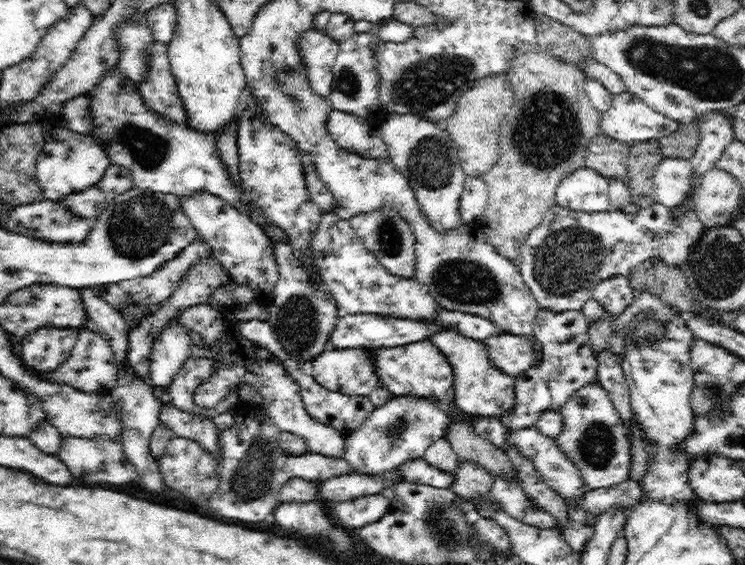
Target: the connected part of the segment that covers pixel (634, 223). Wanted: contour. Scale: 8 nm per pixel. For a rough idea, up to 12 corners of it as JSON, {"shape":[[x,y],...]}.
{"shape":[[556,205],[518,268],[540,309],[580,311],[640,263],[684,264],[693,209]]}

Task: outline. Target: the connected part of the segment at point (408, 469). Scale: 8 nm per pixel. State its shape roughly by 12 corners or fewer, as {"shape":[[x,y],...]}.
{"shape":[[423,458],[397,470],[406,482],[448,489],[452,472],[442,472]]}

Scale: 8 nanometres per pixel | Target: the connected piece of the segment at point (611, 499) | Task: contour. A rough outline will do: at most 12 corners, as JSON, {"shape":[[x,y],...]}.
{"shape":[[629,478],[590,489],[574,505],[598,516],[610,508],[632,509],[644,491]]}

